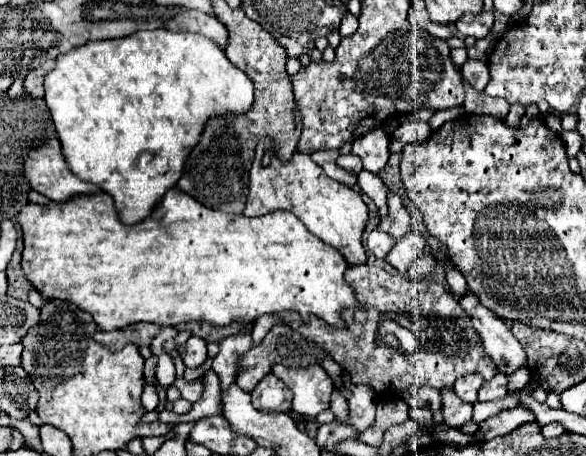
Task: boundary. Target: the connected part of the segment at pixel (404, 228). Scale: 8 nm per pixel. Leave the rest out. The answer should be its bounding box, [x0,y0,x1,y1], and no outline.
[379,193,411,239]

